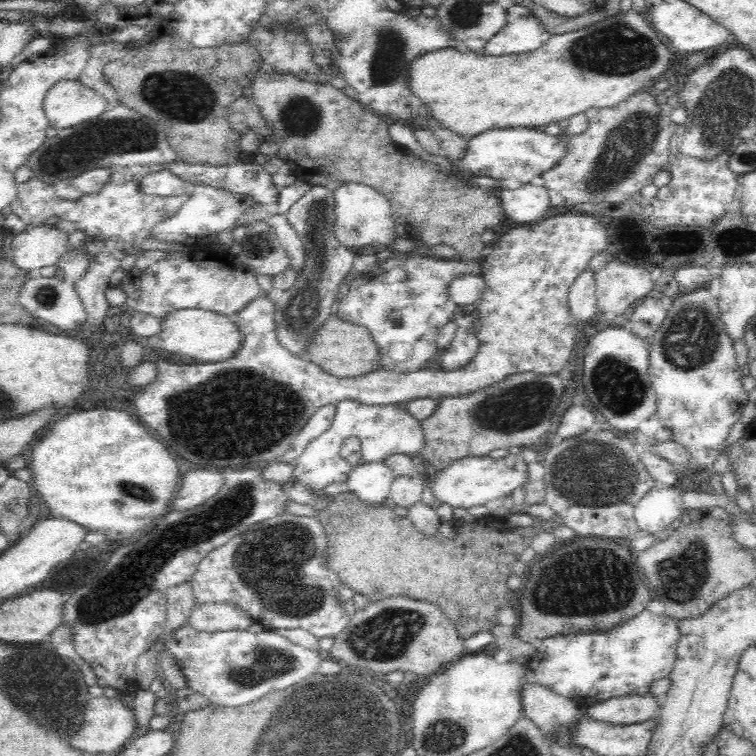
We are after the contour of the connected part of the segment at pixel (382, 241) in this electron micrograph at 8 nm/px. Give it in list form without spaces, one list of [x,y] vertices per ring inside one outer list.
[[[344,184],[334,192],[336,201],[334,235],[350,249],[357,250],[363,246],[377,245],[377,249],[395,246],[396,222],[389,200],[377,190],[365,184]]]

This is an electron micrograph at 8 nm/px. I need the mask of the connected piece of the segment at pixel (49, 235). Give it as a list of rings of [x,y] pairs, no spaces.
[[[54,225],[27,226],[24,231],[11,236],[8,241],[8,251],[12,262],[20,270],[34,270],[58,265],[62,256],[68,250],[68,234],[60,232]]]

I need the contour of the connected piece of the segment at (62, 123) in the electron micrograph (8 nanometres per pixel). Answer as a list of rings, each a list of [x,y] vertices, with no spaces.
[[[62,80],[50,88],[43,105],[49,126],[59,130],[102,116],[107,104],[103,96],[77,80]]]

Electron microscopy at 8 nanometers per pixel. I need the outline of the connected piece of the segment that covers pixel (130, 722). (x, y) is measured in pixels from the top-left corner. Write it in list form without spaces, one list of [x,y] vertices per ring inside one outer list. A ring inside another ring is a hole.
[[[106,693],[101,697],[92,698],[86,708],[86,722],[83,728],[71,737],[70,743],[73,748],[95,754],[117,753],[129,743],[136,735],[137,722],[134,707],[123,704],[116,695]]]

